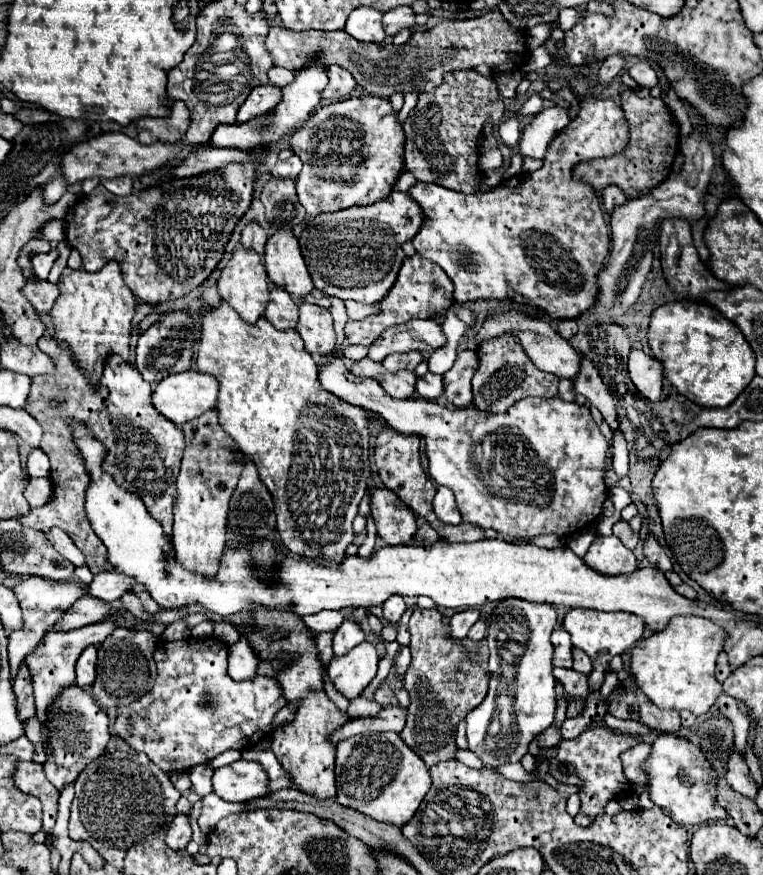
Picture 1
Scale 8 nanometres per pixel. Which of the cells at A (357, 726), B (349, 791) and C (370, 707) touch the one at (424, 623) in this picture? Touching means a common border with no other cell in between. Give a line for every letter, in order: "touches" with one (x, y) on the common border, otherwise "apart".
A: touches (405, 721)
B: touches (413, 751)
C: apart

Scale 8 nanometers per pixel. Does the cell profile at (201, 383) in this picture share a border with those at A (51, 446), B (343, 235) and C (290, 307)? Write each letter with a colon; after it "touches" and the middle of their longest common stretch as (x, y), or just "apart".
A: touches (159, 412)
B: apart
C: apart

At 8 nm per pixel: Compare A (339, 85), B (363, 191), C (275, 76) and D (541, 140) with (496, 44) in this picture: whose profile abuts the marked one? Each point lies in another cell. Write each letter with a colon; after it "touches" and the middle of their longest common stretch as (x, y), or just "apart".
A: touches (346, 69)
B: touches (376, 96)
C: touches (284, 67)
D: apart

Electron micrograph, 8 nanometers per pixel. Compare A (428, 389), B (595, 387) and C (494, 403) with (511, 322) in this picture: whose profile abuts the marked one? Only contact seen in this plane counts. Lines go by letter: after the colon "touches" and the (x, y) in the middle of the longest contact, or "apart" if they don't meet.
A: apart
B: touches (579, 368)
C: touches (524, 351)

